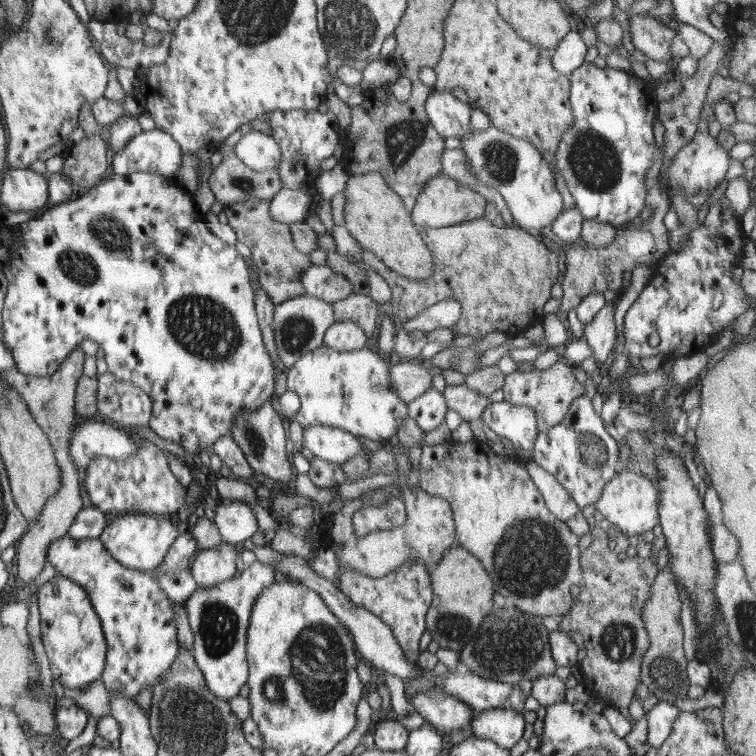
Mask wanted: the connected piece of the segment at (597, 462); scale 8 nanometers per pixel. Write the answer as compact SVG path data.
M588 396L576 397L564 418L561 424L545 433L538 433L531 459L553 474L576 505L582 509L598 501L604 485L616 474L619 445L606 431L606 424L592 407L592 399Z

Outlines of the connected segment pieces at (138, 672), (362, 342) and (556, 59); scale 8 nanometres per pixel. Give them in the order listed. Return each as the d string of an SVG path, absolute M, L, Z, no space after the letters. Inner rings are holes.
M66 534L48 545L46 558L58 574L87 590L101 618L109 641L109 656L100 679L108 694L124 694L128 700L136 701L140 690L154 688L181 648L176 632L176 602L166 597L149 572L122 566L101 540L82 539L78 543Z
M348 320L335 322L326 330L323 338L326 347L341 352L360 350L372 344L372 341L355 322Z
M577 30L570 31L553 50L553 66L562 74L571 75L574 70L585 63L588 47L582 41Z

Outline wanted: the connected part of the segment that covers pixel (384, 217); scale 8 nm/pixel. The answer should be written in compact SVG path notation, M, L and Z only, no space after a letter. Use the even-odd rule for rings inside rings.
M369 171L350 175L343 191L343 224L364 250L372 252L390 270L412 282L427 281L434 274L434 251L422 242L418 230L410 220L410 214L404 210L400 196L388 185L382 174Z

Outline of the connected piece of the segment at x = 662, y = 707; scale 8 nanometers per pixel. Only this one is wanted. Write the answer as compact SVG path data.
M658 702L652 706L650 712L646 712L646 720L648 721L648 744L656 749L668 740L668 736L674 730L674 722L678 718L678 714L682 714L676 706L668 704L668 702Z

